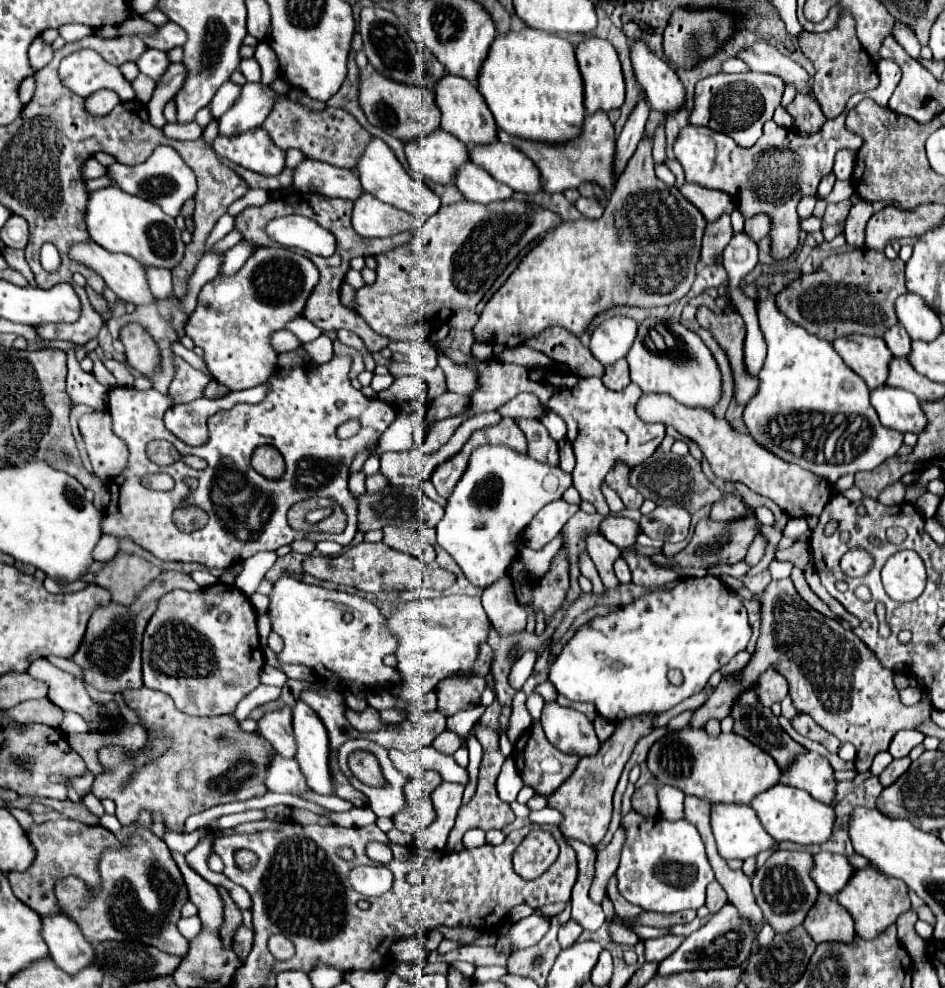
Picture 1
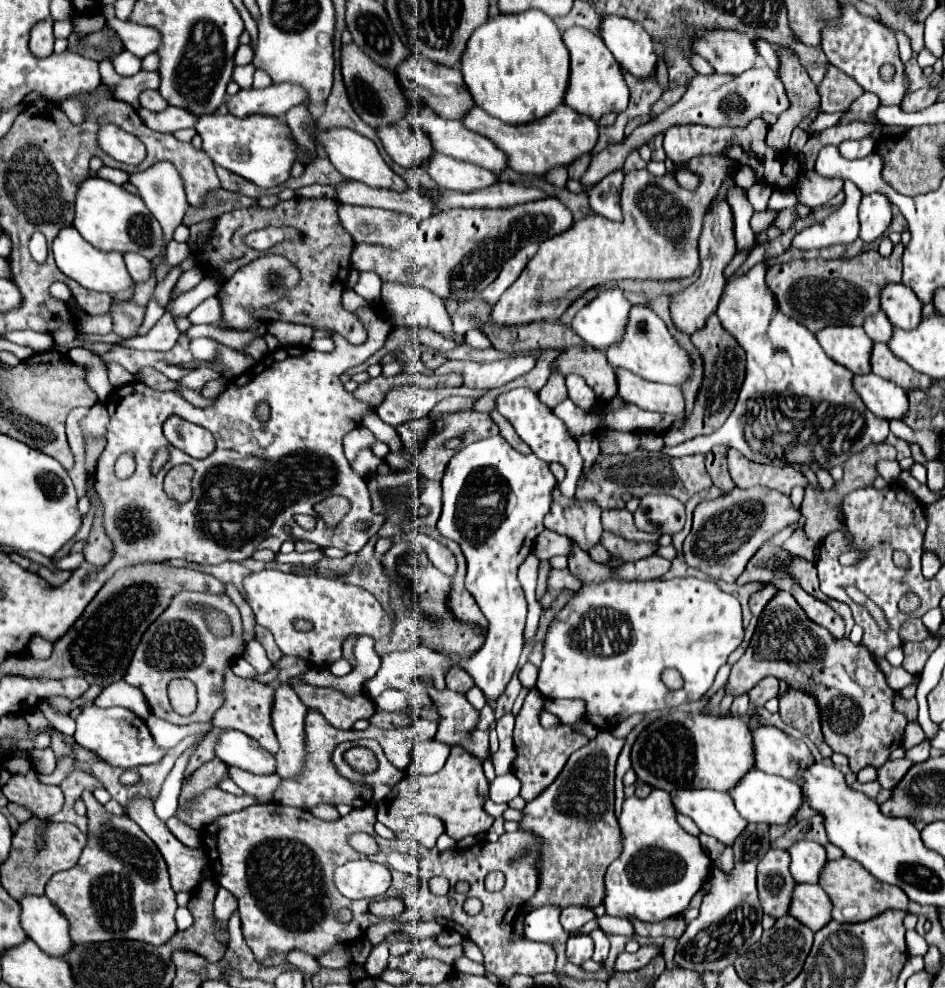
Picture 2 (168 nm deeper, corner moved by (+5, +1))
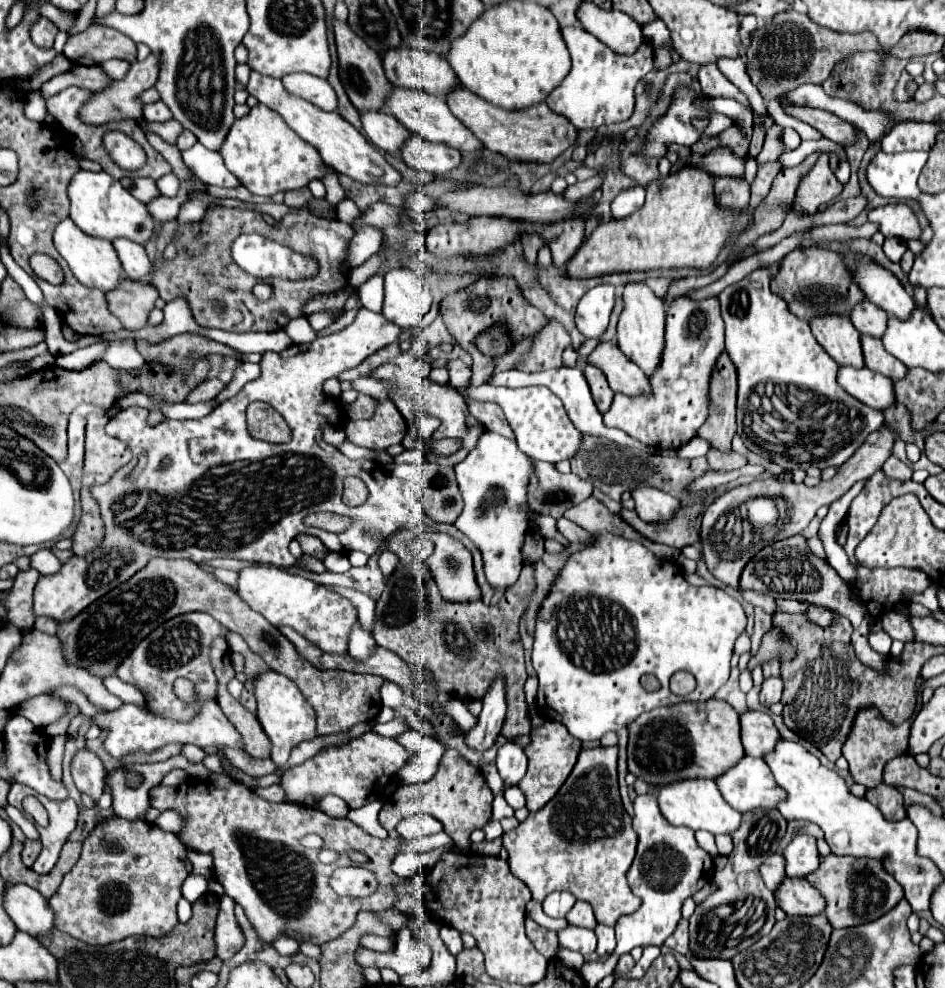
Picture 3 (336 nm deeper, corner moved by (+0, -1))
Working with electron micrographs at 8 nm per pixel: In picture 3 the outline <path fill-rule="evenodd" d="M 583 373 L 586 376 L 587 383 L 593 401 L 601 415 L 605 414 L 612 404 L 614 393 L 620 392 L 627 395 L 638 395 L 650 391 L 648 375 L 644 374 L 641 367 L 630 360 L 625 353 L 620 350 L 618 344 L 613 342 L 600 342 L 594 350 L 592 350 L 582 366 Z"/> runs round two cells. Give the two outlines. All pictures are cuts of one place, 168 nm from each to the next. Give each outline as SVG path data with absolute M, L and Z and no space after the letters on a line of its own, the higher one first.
M611 341L600 342L586 355L584 364L601 370L614 393L638 395L650 391L648 375Z
M583 364L583 373L586 376L587 383L590 387L590 392L593 401L601 415L605 414L612 404L614 397L614 390L610 390L607 378L601 373L601 370L591 365Z

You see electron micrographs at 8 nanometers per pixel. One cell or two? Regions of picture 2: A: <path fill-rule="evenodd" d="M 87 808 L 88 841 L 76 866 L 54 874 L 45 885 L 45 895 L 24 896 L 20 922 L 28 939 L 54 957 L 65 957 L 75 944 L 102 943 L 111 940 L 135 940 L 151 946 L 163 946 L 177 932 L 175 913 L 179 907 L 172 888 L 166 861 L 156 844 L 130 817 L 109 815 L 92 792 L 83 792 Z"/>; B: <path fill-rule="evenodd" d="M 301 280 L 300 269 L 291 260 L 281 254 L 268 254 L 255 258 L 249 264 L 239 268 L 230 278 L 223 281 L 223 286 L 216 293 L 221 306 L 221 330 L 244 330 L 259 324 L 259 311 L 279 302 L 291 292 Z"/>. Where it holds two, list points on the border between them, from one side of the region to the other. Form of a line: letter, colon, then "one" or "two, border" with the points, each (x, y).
A: two, border (45, 894), (67, 920), (69, 935), (75, 943)
B: one

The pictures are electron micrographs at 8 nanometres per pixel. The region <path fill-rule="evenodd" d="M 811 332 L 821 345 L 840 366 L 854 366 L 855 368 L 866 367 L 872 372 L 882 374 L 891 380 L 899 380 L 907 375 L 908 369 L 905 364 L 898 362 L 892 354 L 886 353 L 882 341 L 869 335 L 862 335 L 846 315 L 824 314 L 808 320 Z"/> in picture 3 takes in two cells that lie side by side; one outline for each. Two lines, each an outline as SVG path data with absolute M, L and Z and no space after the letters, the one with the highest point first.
M824 314L808 320L811 332L821 345L840 366L864 367L861 336L846 315Z
M869 335L861 336L862 358L864 367L882 374L891 380L899 380L907 375L905 364L898 362L892 354L886 353L882 341Z

